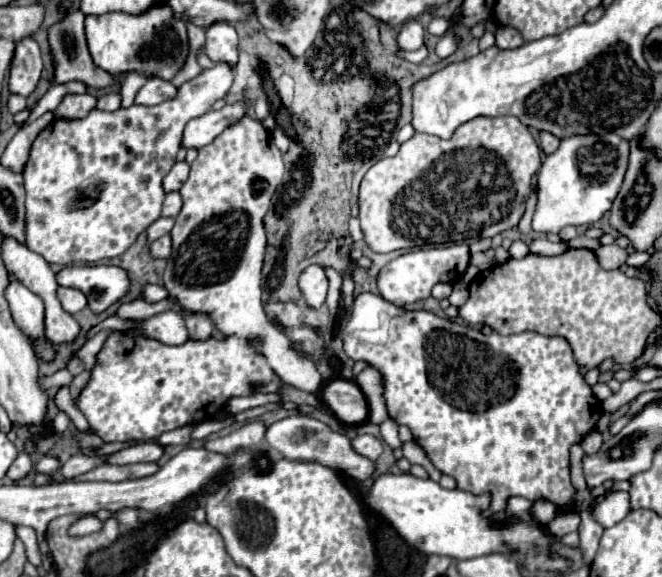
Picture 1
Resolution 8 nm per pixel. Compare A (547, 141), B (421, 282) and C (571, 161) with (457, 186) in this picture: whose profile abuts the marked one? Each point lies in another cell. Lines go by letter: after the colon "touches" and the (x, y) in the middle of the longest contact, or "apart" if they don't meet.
A: touches (539, 145)
B: touches (439, 243)
C: touches (541, 164)

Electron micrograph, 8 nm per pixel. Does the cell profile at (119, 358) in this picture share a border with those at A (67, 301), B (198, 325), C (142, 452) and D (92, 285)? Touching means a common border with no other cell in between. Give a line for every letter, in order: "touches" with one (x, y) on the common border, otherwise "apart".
A: apart
B: touches (199, 340)
C: touches (145, 441)
D: apart

